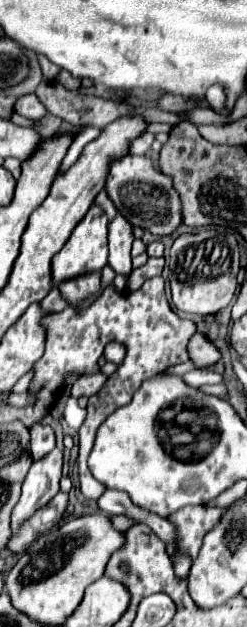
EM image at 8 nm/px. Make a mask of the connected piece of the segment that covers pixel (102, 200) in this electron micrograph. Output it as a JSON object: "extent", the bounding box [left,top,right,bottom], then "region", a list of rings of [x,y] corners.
{"extent":[95,191,115,221],"region":[[[101,191],[101,193],[95,197],[95,205],[99,205],[99,207],[107,213],[109,221],[115,217],[115,205],[111,203],[111,199],[107,197],[107,193],[105,193],[105,191]]]}

